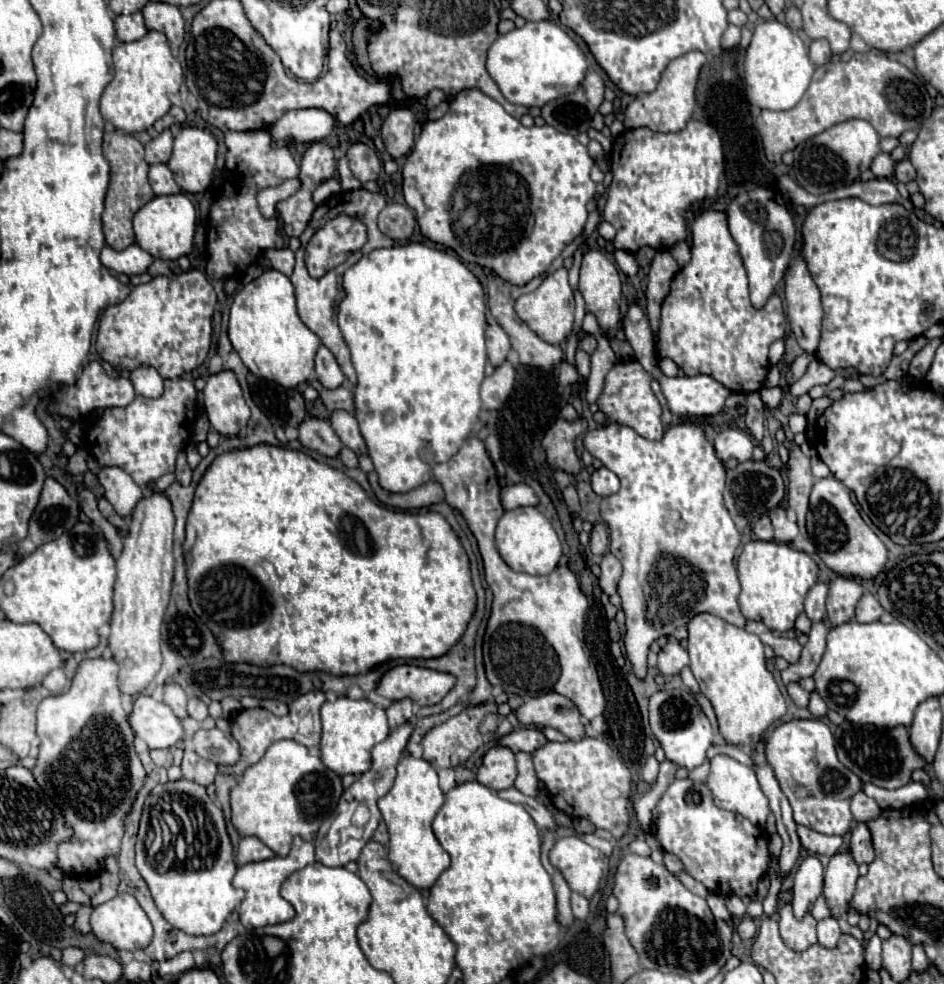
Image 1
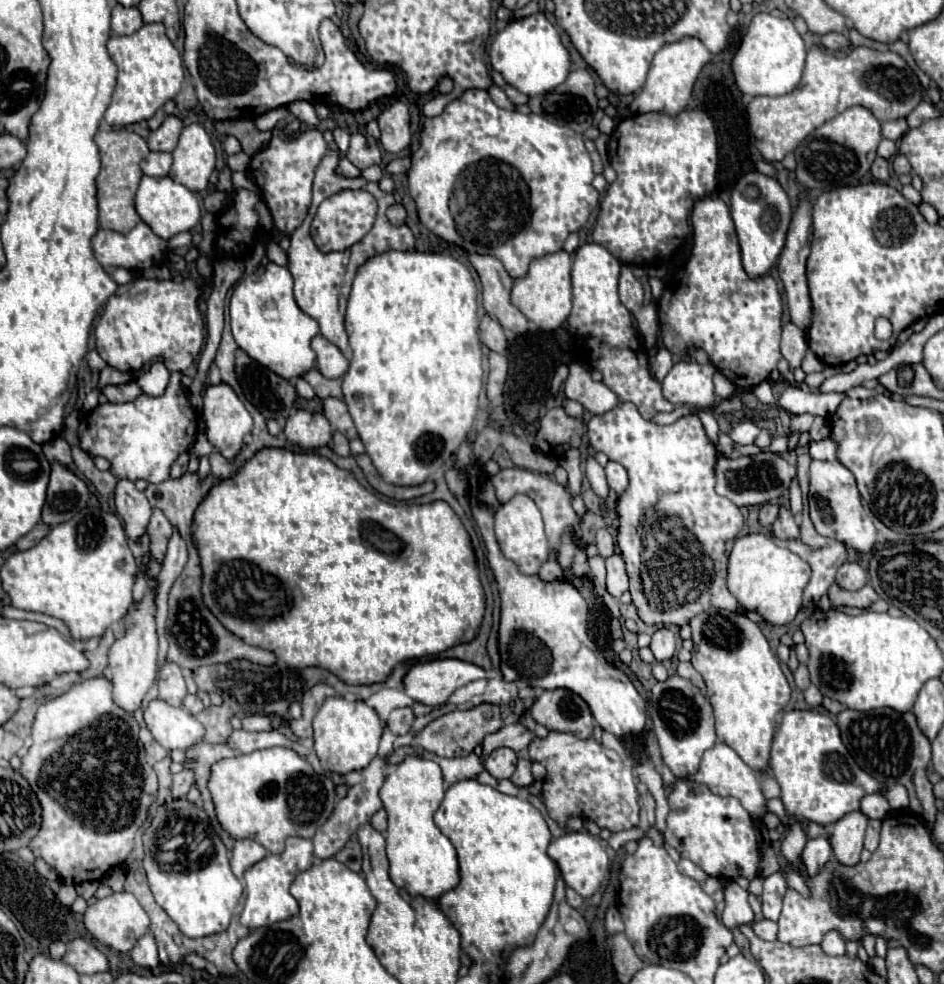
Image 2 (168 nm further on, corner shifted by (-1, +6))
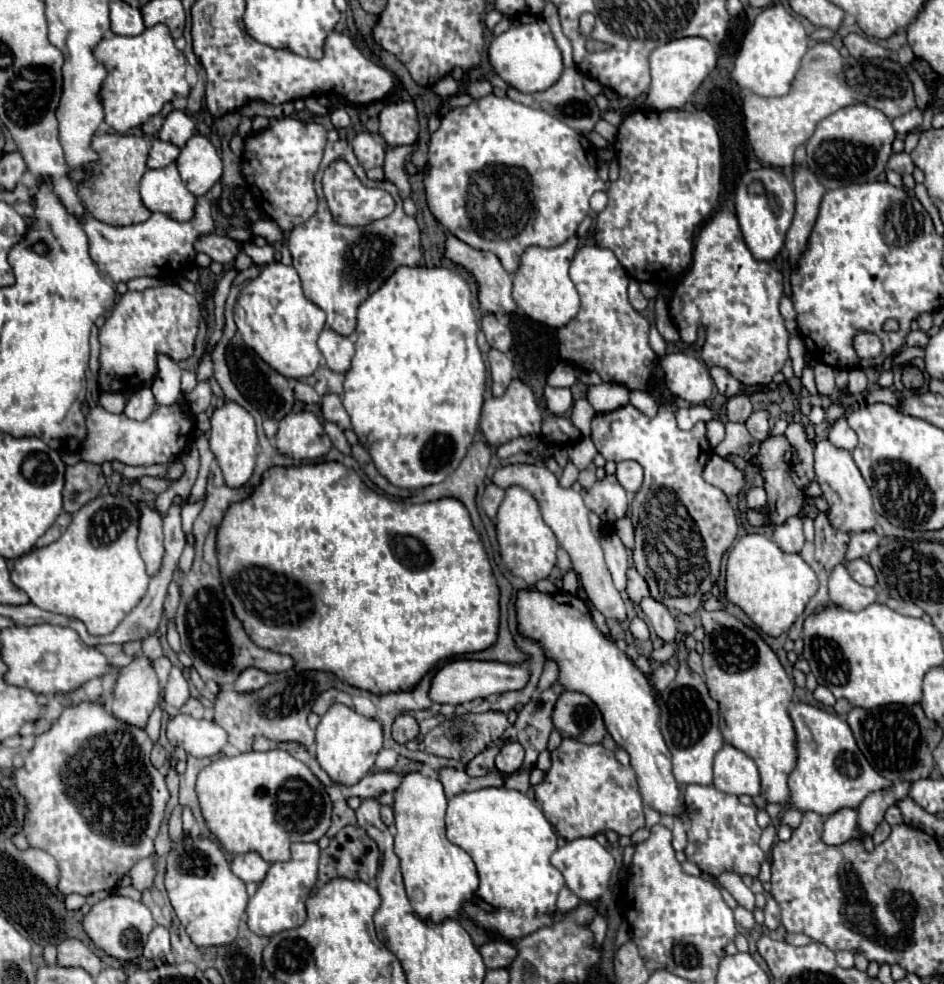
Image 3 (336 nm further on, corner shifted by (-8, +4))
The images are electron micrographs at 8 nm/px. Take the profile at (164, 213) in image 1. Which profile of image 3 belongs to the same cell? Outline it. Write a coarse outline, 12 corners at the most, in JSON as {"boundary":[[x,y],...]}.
{"boundary":[[176,162],[146,170],[140,196],[152,212],[180,222],[194,216],[196,198]]}

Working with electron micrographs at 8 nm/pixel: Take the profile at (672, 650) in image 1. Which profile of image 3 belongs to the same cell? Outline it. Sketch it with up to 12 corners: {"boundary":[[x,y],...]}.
{"boundary":[[658,600],[639,603],[664,642],[676,640],[676,618]]}

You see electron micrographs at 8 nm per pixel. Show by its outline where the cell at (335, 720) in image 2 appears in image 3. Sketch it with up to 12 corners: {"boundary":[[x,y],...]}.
{"boundary":[[334,704],[316,728],[316,760],[358,784],[382,748],[382,726]]}

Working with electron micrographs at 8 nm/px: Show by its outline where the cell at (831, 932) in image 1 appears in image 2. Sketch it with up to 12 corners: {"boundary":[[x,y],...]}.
{"boundary":[[837,930],[825,934],[821,948],[829,956],[845,954],[845,940]]}

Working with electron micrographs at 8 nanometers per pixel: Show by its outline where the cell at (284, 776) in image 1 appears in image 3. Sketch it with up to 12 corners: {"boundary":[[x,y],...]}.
{"boundary":[[286,750],[220,756],[198,774],[226,852],[288,860],[318,842],[330,796]]}

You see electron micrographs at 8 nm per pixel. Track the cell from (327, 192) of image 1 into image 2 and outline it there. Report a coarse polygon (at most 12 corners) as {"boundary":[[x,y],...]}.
{"boundary":[[342,157],[336,172],[355,178],[361,171],[346,157]]}

